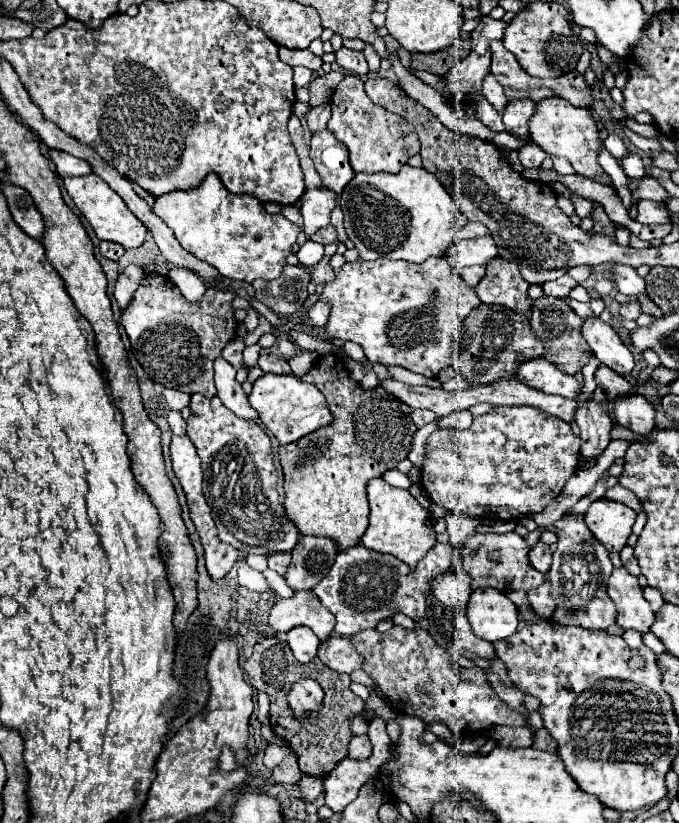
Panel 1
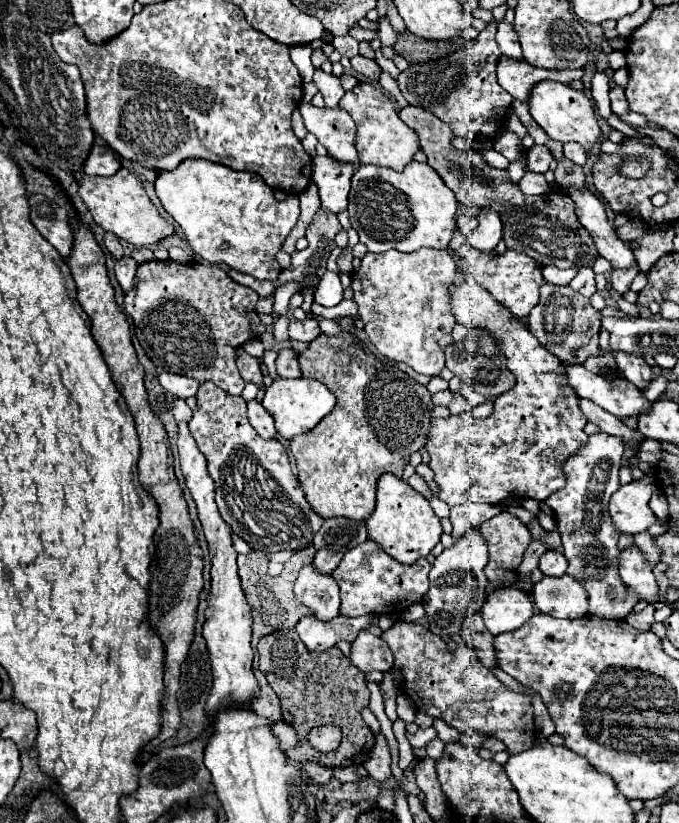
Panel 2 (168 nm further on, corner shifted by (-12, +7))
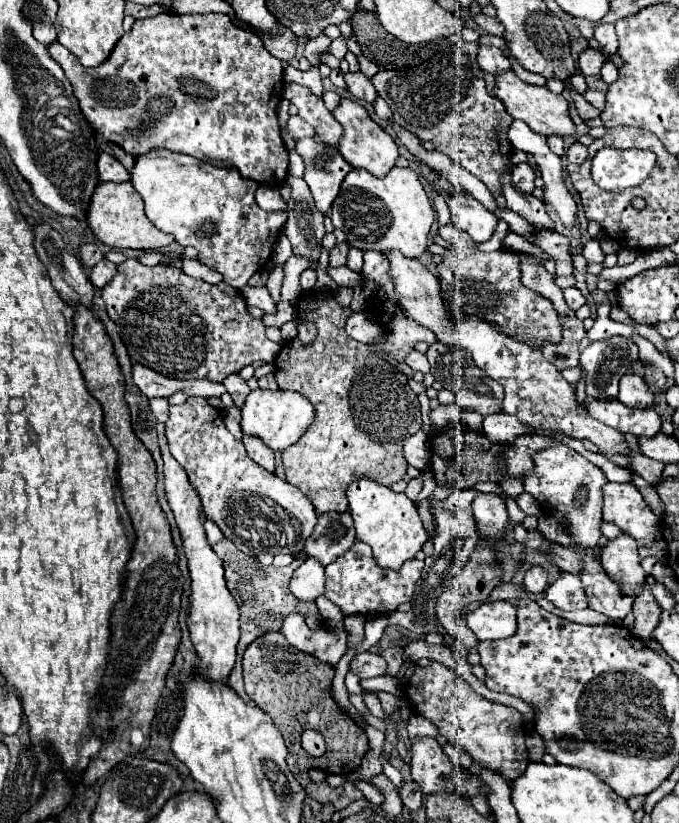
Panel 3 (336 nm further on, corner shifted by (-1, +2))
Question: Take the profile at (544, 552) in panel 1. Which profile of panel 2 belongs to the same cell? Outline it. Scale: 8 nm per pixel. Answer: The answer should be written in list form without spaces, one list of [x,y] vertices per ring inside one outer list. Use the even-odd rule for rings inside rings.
[[[548,549],[542,557],[540,557],[540,569],[544,575],[564,575],[568,567],[566,557],[558,551],[558,549]]]

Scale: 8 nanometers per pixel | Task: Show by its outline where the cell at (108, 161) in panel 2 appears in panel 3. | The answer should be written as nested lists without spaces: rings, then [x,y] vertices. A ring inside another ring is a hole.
[[[101,154],[97,162],[99,178],[105,182],[129,182],[129,172],[121,166],[121,162],[109,154]]]

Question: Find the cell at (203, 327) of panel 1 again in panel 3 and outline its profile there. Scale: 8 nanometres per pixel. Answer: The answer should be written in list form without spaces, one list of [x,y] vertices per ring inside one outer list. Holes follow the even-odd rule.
[[[127,258],[117,266],[115,278],[101,290],[101,298],[107,306],[109,318],[117,324],[117,332],[131,356],[131,362],[149,366],[151,370],[169,378],[205,378],[223,382],[229,374],[239,372],[255,360],[273,362],[282,348],[267,340],[263,320],[253,318],[247,312],[247,302],[241,290],[235,290],[225,282],[207,284],[203,280],[195,280],[171,264],[149,268],[137,262],[137,258]]]

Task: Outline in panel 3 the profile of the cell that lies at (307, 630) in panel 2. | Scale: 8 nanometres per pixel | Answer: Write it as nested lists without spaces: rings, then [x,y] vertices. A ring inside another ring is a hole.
[[[295,612],[283,620],[281,632],[291,646],[317,656],[321,662],[329,666],[337,666],[337,662],[347,650],[347,634],[344,630],[311,630],[305,624],[305,618]]]

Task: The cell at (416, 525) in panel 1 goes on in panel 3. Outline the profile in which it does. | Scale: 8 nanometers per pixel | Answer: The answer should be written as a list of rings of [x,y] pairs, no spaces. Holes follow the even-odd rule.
[[[359,478],[353,480],[347,488],[347,498],[349,510],[355,520],[357,538],[371,546],[373,556],[381,568],[399,570],[403,562],[415,558],[415,554],[427,542],[427,534],[417,514],[417,508],[405,494],[397,494],[391,488],[381,486],[369,478]]]

